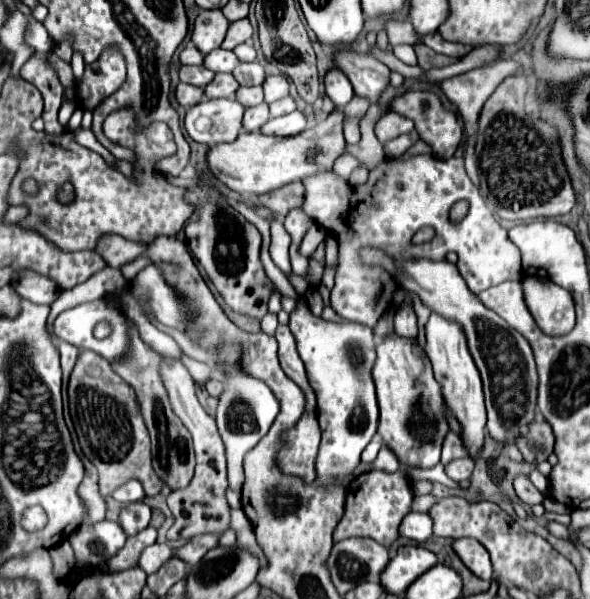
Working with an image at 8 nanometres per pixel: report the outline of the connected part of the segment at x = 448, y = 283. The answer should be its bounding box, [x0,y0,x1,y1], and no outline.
[397,259,537,443]

